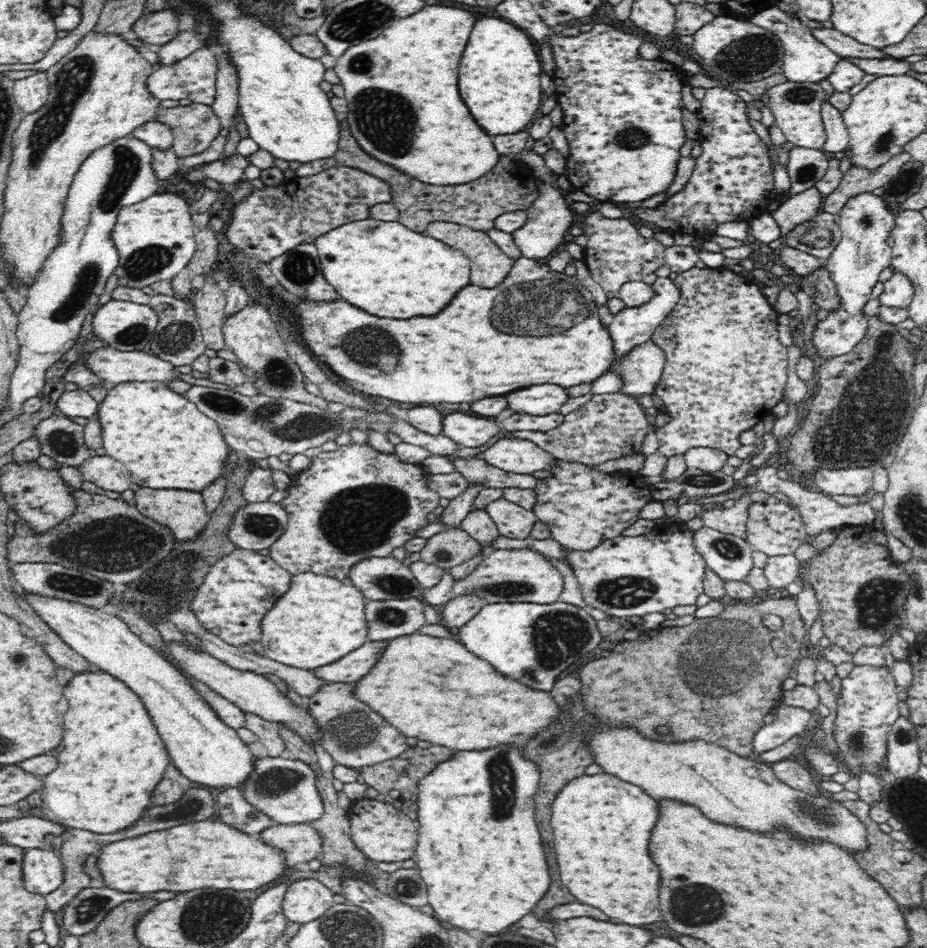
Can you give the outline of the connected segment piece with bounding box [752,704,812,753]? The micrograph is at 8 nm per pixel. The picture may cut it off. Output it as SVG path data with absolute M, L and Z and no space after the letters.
M779 704L778 713L773 720L765 722L755 732L752 738L754 752L761 753L778 748L793 736L803 734L810 718L810 712L804 709Z

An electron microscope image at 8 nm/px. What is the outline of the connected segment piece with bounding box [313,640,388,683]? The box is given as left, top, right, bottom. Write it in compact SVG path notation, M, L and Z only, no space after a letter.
M384 640L366 642L364 646L354 650L354 652L349 652L344 658L327 664L325 667L315 668L313 672L322 680L330 683L358 682L378 662L386 644L388 642L384 642Z

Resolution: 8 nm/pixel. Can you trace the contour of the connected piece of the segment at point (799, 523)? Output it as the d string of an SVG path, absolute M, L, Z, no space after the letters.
M773 494L764 502L751 502L747 511L746 542L753 550L768 556L795 555L797 548L807 538L806 528L796 506L776 499Z

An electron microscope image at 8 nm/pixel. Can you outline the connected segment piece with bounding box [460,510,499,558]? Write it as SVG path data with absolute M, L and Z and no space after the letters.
M485 510L470 511L460 528L478 541L481 549L480 556L485 558L496 550L492 544L499 537L499 533L492 518Z

